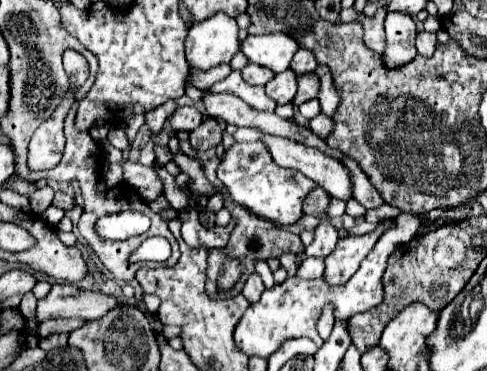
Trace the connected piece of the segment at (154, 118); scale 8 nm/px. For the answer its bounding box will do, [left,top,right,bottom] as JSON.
[144,100,176,132]

